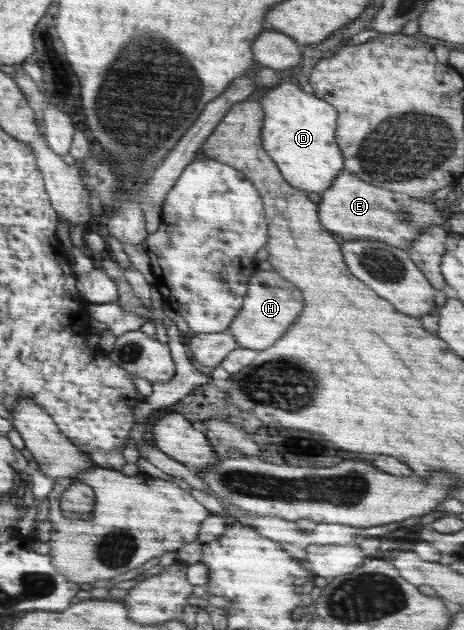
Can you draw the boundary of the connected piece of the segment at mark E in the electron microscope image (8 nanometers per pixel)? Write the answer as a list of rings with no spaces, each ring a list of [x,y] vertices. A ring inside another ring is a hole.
[[[346,169],[320,196],[320,222],[342,241],[380,240],[407,250],[429,226],[441,226],[446,221],[446,214],[437,209],[432,201],[368,184]]]

